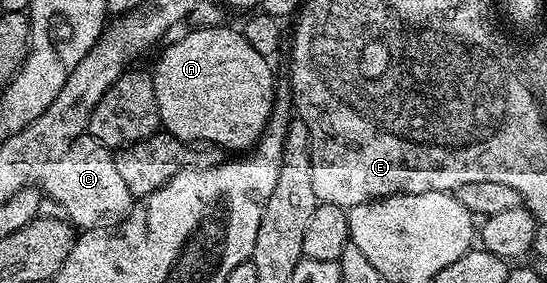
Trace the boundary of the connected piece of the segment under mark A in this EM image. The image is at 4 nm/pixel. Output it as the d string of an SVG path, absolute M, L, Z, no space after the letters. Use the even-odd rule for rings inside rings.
M191 28L190 33L184 34L179 41L172 42L159 55L158 62L152 68L156 107L160 111L161 128L181 141L207 141L222 149L246 151L257 146L266 130L270 113L274 110L274 69L268 58L260 55L260 51L255 51L241 31L230 28Z

